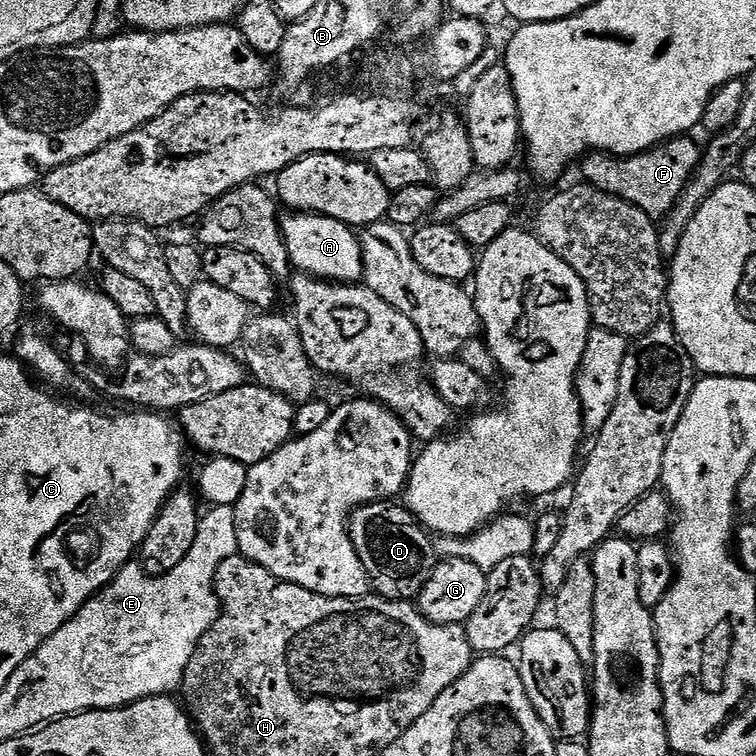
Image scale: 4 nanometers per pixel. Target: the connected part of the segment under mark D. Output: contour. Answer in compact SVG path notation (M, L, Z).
M396 502L363 504L353 511L348 522L348 533L366 566L370 588L375 595L388 600L415 601L426 586L438 563L436 545L423 524Z

